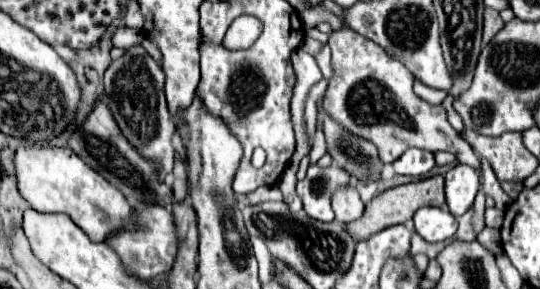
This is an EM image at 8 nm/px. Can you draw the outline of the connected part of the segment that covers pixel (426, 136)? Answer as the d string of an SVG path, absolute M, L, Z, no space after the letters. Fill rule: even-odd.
M348 26L332 32L328 44L332 48L334 76L324 94L324 108L346 130L374 142L384 164L400 158L406 148L420 148L428 152L452 152L458 162L480 170L478 154L450 126L444 106L432 106L412 92L414 76L402 62L390 58L376 42L362 38Z

